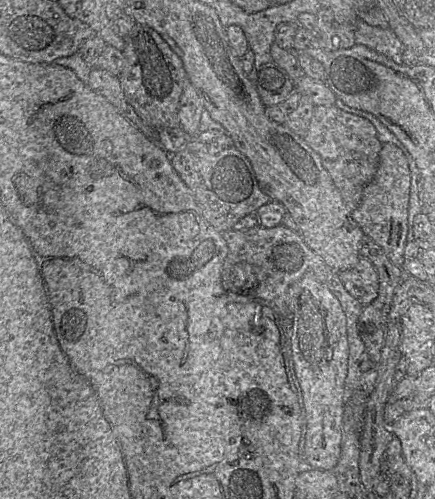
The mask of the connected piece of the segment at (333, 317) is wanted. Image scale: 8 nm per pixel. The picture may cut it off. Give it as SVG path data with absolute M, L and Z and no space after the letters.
M304 275L300 280L291 285L291 287L289 288L289 307L292 318L292 333L290 336L291 351L289 354L285 346L285 353L287 362L290 365L290 371L294 375L294 377L296 377L302 393L304 419L305 419L304 458L306 462L311 465L312 468L320 470L329 470L332 469L334 466L336 466L341 454L343 416L344 416L343 395L348 364L348 340L346 333L346 317L340 302L328 288L326 283L320 282L313 275Z

